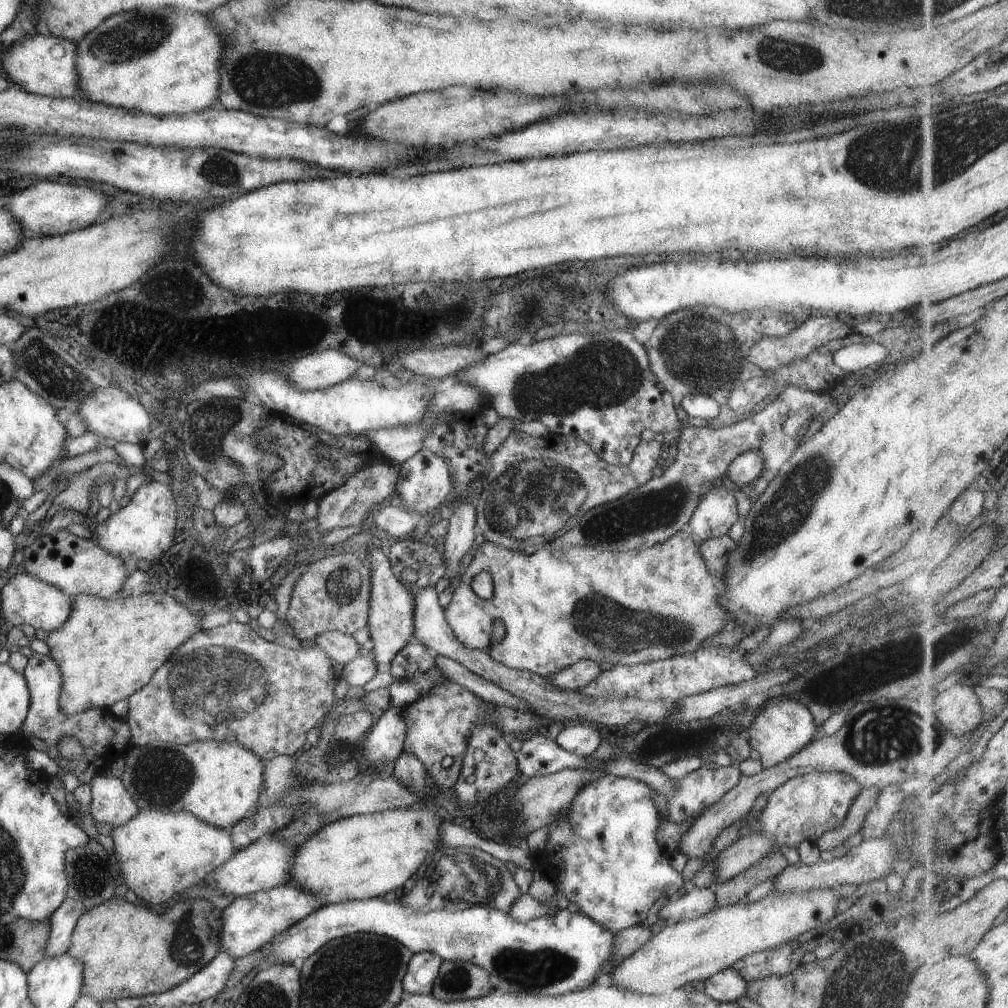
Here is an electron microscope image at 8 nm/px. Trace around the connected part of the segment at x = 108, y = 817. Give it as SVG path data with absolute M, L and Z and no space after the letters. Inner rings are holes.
M109 774L93 775L88 783L91 802L86 811L95 822L118 827L140 811L119 777Z

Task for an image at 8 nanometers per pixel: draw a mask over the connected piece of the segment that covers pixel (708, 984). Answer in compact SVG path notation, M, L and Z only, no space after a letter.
M725 967L700 982L699 988L716 1001L735 1002L746 994L745 983L733 968Z

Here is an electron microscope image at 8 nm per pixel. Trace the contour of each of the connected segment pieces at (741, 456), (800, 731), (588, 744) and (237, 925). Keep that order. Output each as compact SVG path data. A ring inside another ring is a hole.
M746 450L731 455L726 468L727 478L738 489L753 483L763 470L763 456L759 452Z
M771 695L757 708L757 716L746 729L750 748L757 750L762 768L769 768L787 756L801 750L808 742L822 734L820 726L813 722L810 710L803 704L785 698L785 696Z
M568 722L565 728L555 736L554 741L567 752L588 756L599 746L599 730L595 730L589 724L575 724L573 726Z
M288 883L277 884L265 891L234 897L232 902L221 910L221 934L217 936L219 951L239 960L253 950L258 950L261 944L269 942L277 932L285 932L285 928L305 918L309 912L317 910L321 905L321 900L317 896Z

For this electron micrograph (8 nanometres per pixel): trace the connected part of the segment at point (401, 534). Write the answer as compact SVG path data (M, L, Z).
M394 502L384 503L372 513L374 524L393 538L409 538L415 528L417 517L401 510Z

